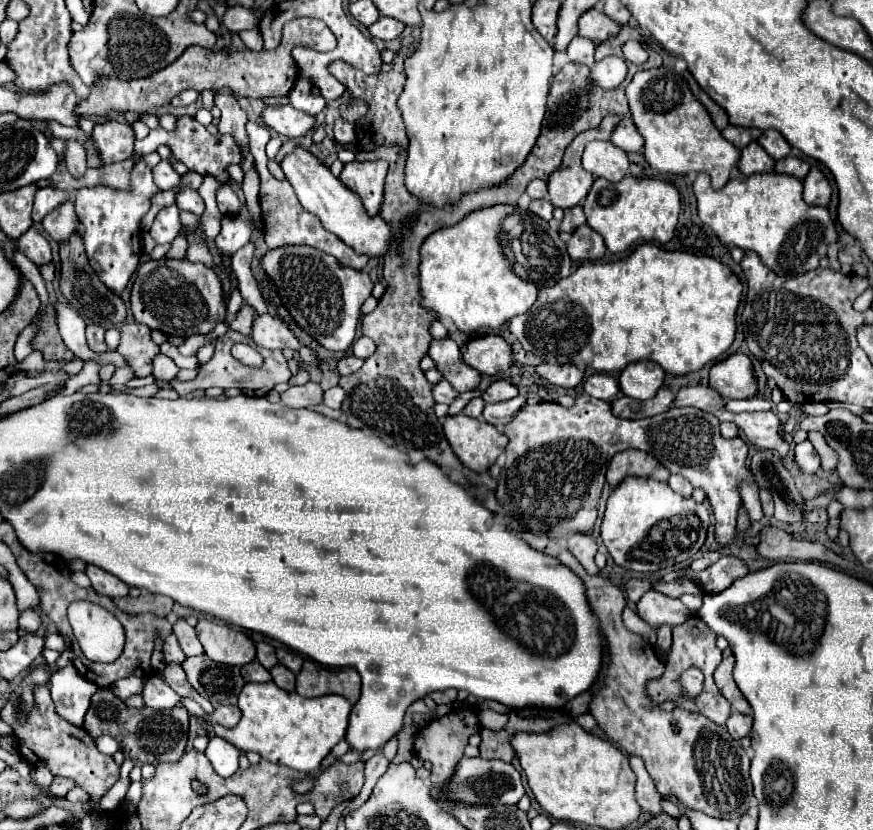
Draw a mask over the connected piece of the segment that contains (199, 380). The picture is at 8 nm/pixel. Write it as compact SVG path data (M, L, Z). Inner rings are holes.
M228 331L226 335L222 335L222 337L216 339L214 357L212 357L204 367L200 367L198 377L196 377L194 381L172 381L172 387L180 393L180 397L184 397L184 395L188 395L188 393L192 393L192 391L198 391L198 389L208 389L208 387L222 387L222 389L226 389L226 387L238 387L238 389L246 391L248 395L258 395L258 397L262 397L262 395L266 395L276 383L286 383L286 381L290 379L290 375L292 375L292 373L290 373L290 369L288 369L288 363L286 363L286 359L284 359L282 351L262 349L262 347L254 345L252 337L240 335L240 333L236 333L236 331ZM234 343L248 343L248 345L252 345L252 347L264 357L264 365L258 367L258 369L254 369L254 367L248 367L248 365L242 365L240 361L236 361L236 359L230 355L230 347L232 347Z

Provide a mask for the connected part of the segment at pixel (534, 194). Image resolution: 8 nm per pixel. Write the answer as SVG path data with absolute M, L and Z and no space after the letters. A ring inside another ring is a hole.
M536 179L536 181L532 181L532 183L526 187L526 193L528 193L530 199L540 199L540 197L546 197L548 189L546 189L546 183L544 183L544 181Z

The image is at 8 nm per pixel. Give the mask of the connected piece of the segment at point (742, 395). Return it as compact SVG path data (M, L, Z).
M734 353L710 369L710 387L724 399L748 399L756 395L752 361L744 353Z

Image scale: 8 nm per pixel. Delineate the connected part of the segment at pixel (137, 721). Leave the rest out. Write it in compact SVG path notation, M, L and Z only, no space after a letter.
M98 689L92 695L90 709L84 719L84 729L92 737L100 735L110 735L114 737L122 751L134 761L134 763L160 763L160 761L170 761L176 763L184 755L186 741L188 741L188 711L182 705L176 705L172 709L130 709L126 707L110 689Z

